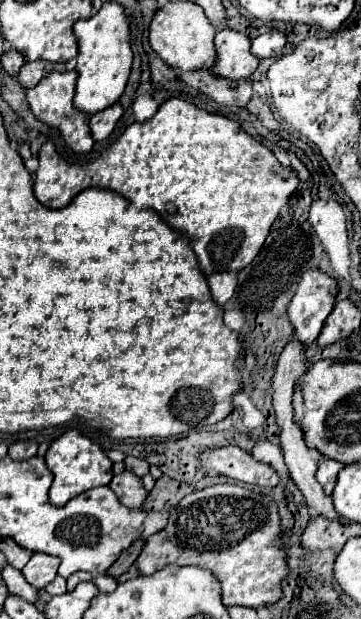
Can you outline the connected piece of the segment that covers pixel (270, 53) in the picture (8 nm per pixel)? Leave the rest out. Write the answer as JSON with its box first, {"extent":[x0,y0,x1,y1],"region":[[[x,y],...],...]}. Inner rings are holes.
{"extent":[252,31,286,59],"region":[[[270,31],[264,33],[260,37],[256,37],[252,41],[252,55],[256,55],[258,59],[266,59],[266,57],[280,57],[282,49],[286,45],[286,37],[280,31]]]}

